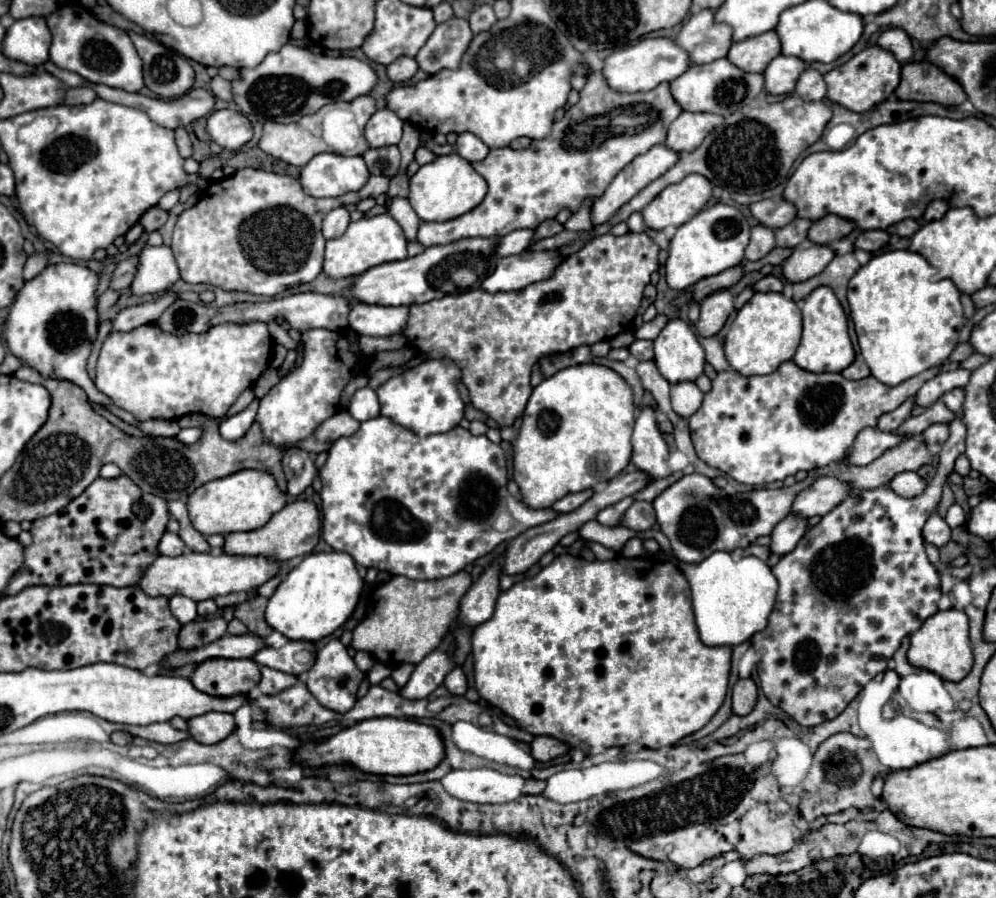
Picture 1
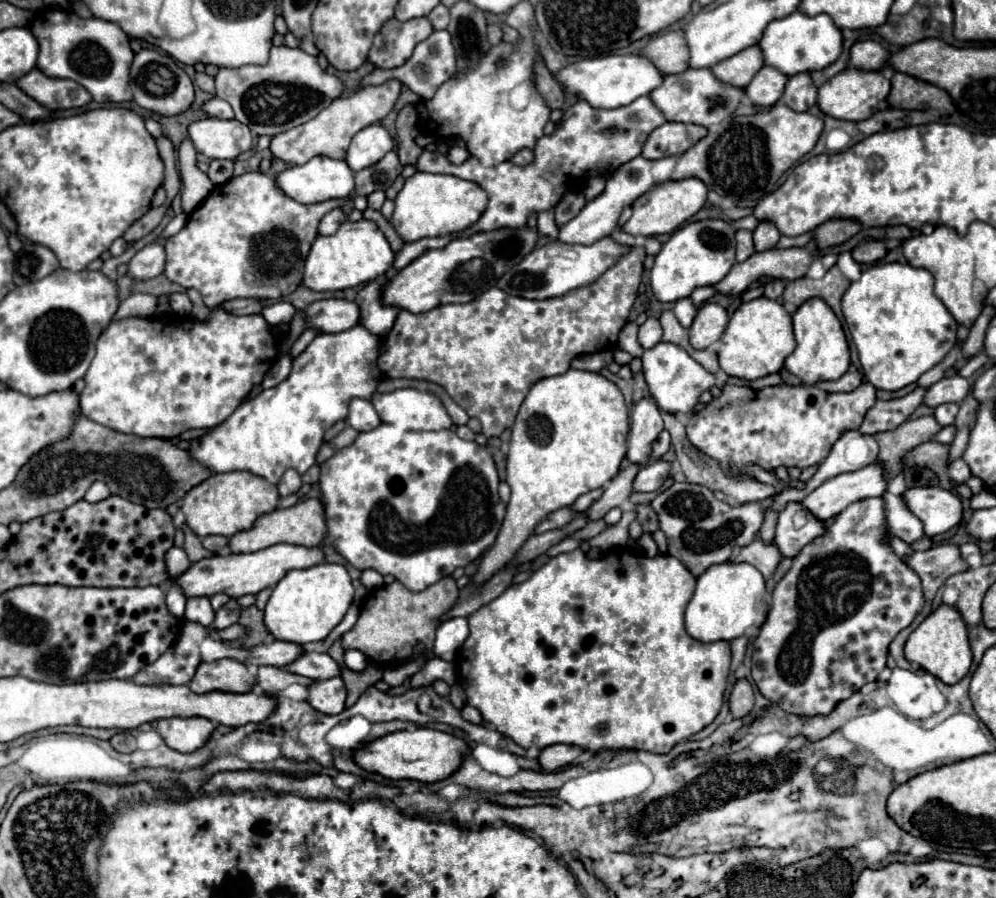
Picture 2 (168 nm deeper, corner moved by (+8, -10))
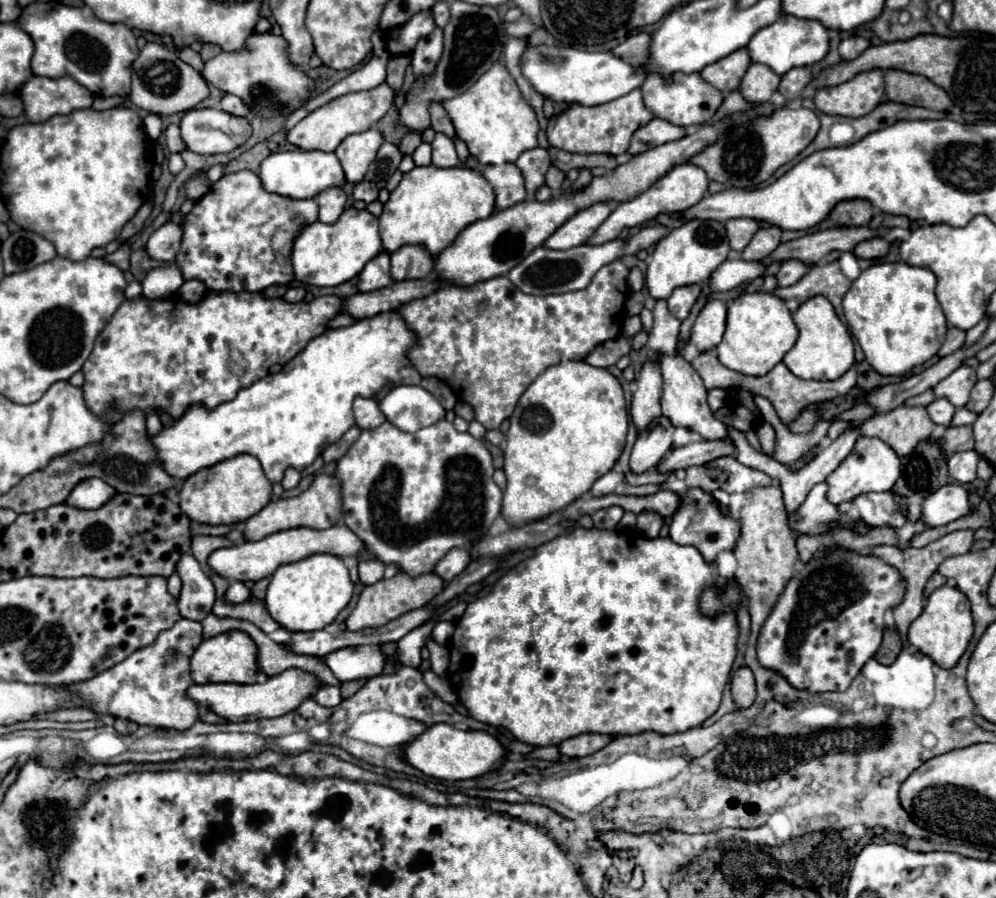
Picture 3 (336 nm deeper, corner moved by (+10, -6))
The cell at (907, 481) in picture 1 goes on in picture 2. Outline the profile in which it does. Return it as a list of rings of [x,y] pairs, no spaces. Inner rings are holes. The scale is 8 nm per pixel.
[[[911,488],[903,494],[909,510],[923,522],[927,536],[937,536],[961,522],[963,504],[951,490],[933,488]]]

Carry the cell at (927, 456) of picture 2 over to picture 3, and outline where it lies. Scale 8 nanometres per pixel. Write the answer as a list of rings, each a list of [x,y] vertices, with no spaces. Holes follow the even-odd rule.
[[[971,426],[947,428],[943,438],[941,438],[941,444],[943,444],[945,456],[951,456],[951,454],[961,452],[961,450],[973,450],[973,432],[971,432]]]

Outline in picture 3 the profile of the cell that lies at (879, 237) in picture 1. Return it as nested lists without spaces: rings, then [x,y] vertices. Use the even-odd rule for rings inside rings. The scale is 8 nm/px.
[[[875,236],[871,240],[865,240],[861,244],[855,246],[853,254],[857,258],[865,258],[865,260],[877,260],[877,258],[883,258],[885,254],[889,252],[889,242],[881,236]]]

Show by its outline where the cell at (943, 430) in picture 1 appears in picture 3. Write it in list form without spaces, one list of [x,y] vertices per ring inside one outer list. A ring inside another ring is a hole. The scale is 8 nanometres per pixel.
[[[957,408],[955,416],[951,420],[951,426],[969,426],[975,422],[975,418],[977,418],[975,412],[969,412],[967,408]]]

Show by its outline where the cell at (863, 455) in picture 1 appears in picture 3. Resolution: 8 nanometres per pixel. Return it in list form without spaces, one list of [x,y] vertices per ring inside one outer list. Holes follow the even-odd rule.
[[[685,488],[685,490],[677,492],[677,496],[679,496],[679,508],[671,516],[671,524],[669,524],[669,538],[675,544],[695,546],[701,552],[701,556],[705,558],[705,562],[715,562],[721,552],[735,548],[735,544],[739,540],[739,532],[741,532],[739,518],[725,514],[717,506],[715,498],[709,492],[703,492],[701,488]]]

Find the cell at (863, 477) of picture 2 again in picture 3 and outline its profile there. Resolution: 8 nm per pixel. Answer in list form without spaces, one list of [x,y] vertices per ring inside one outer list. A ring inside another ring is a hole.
[[[859,438],[853,452],[843,460],[843,464],[827,476],[827,500],[831,504],[841,504],[841,502],[851,502],[861,494],[867,492],[883,492],[891,490],[895,480],[899,478],[901,472],[901,462],[897,454],[879,438]]]

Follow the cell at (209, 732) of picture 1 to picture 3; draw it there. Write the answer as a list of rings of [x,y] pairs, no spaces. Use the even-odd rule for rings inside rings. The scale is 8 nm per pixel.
[[[181,618],[173,628],[161,632],[155,644],[133,652],[117,666],[97,674],[87,682],[71,684],[69,690],[81,694],[87,706],[95,712],[107,712],[111,716],[133,720],[139,726],[151,726],[157,730],[189,730],[199,720],[197,704],[185,694],[193,684],[189,676],[189,660],[201,642],[201,622]]]

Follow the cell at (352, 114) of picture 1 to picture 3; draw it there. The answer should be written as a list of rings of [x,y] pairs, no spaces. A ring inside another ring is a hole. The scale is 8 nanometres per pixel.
[[[383,82],[373,90],[365,90],[365,92],[353,92],[353,94],[345,94],[341,98],[331,100],[329,104],[309,112],[301,122],[297,122],[289,132],[287,132],[287,140],[301,148],[301,150],[323,150],[323,152],[335,152],[335,148],[349,136],[355,132],[363,132],[369,130],[377,120],[381,120],[387,110],[393,106],[395,100],[395,92],[393,88]]]

